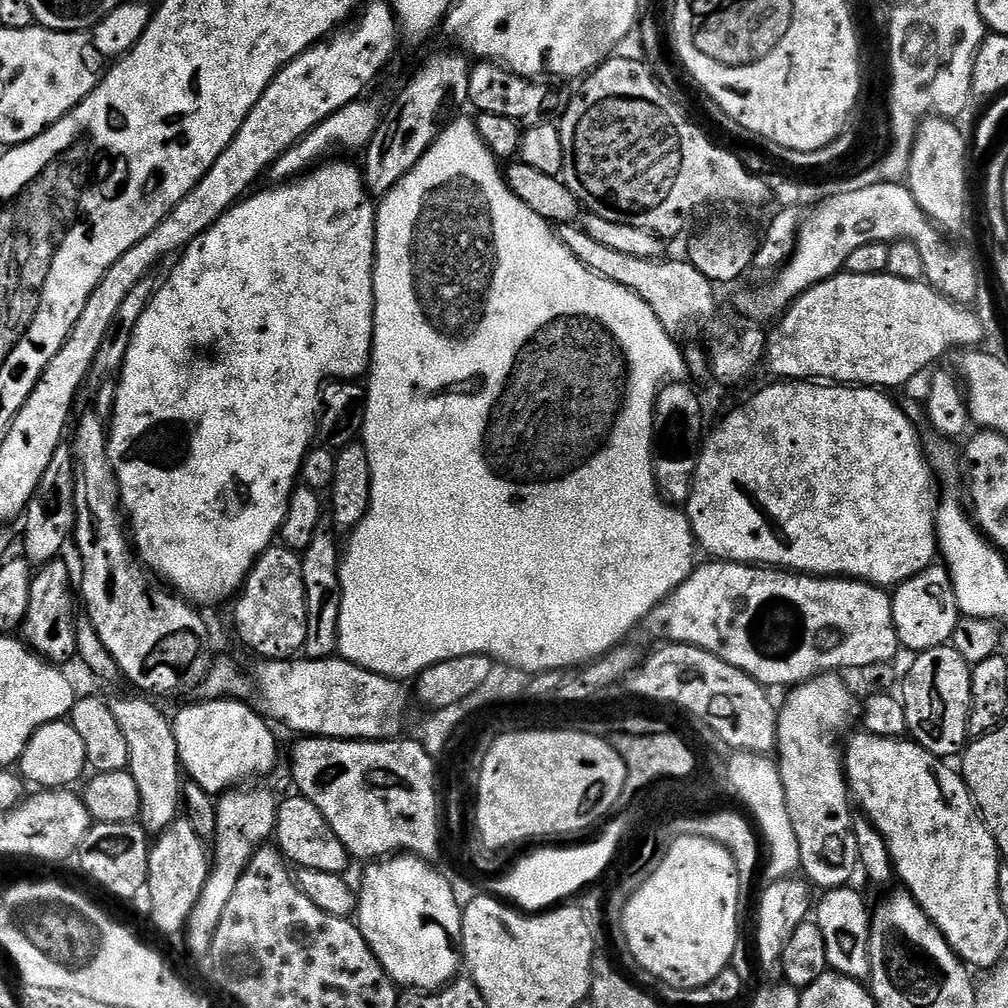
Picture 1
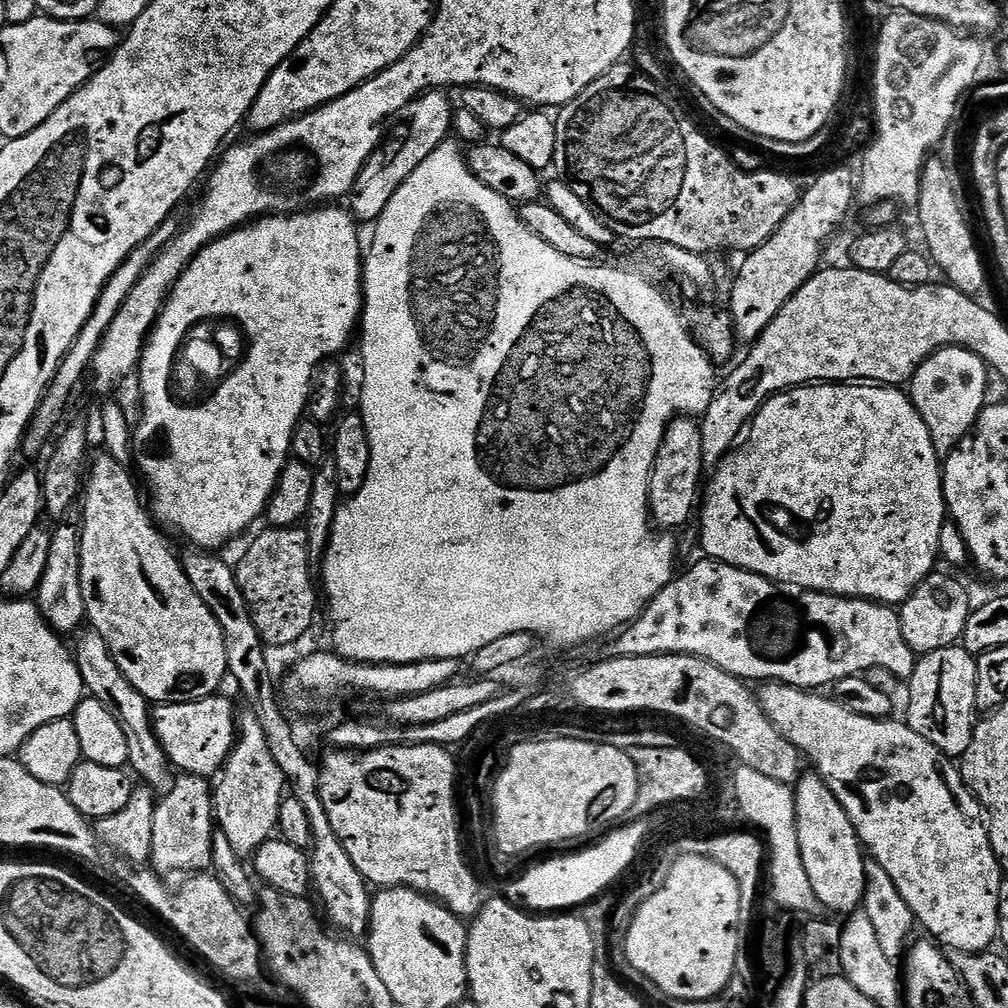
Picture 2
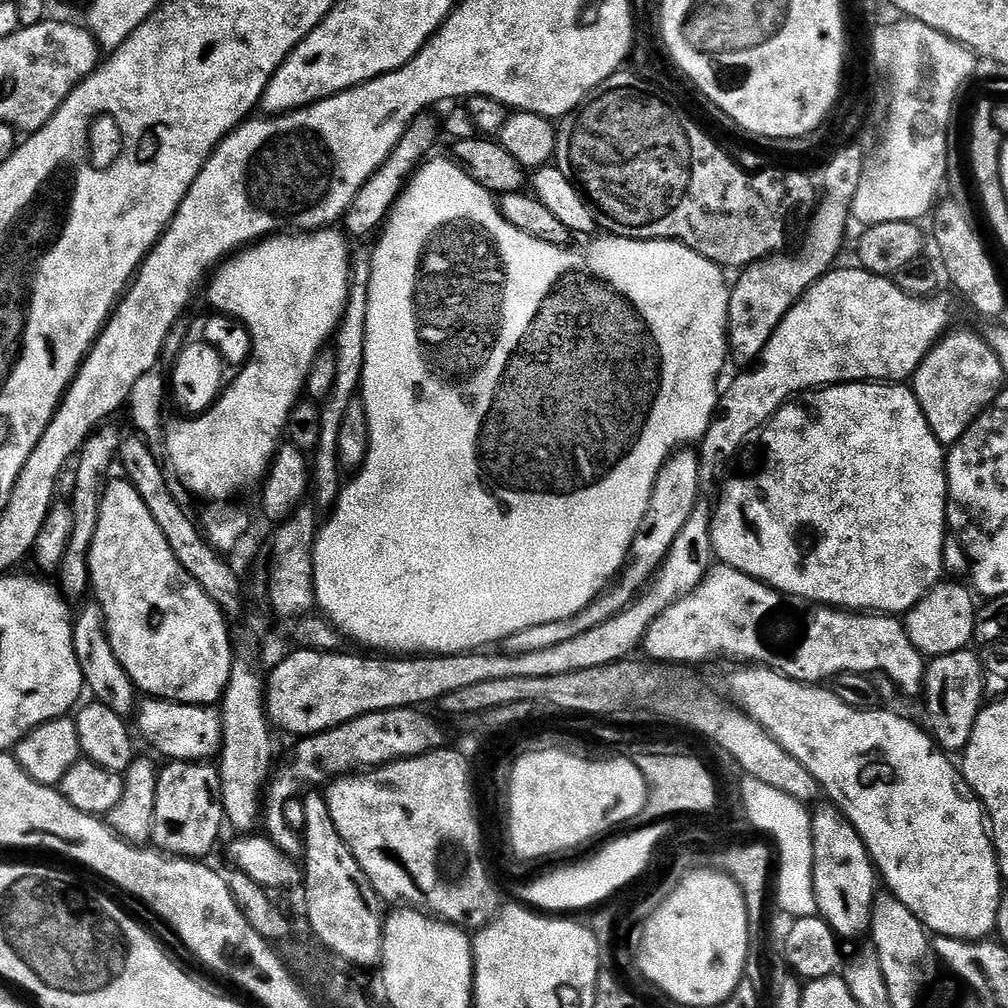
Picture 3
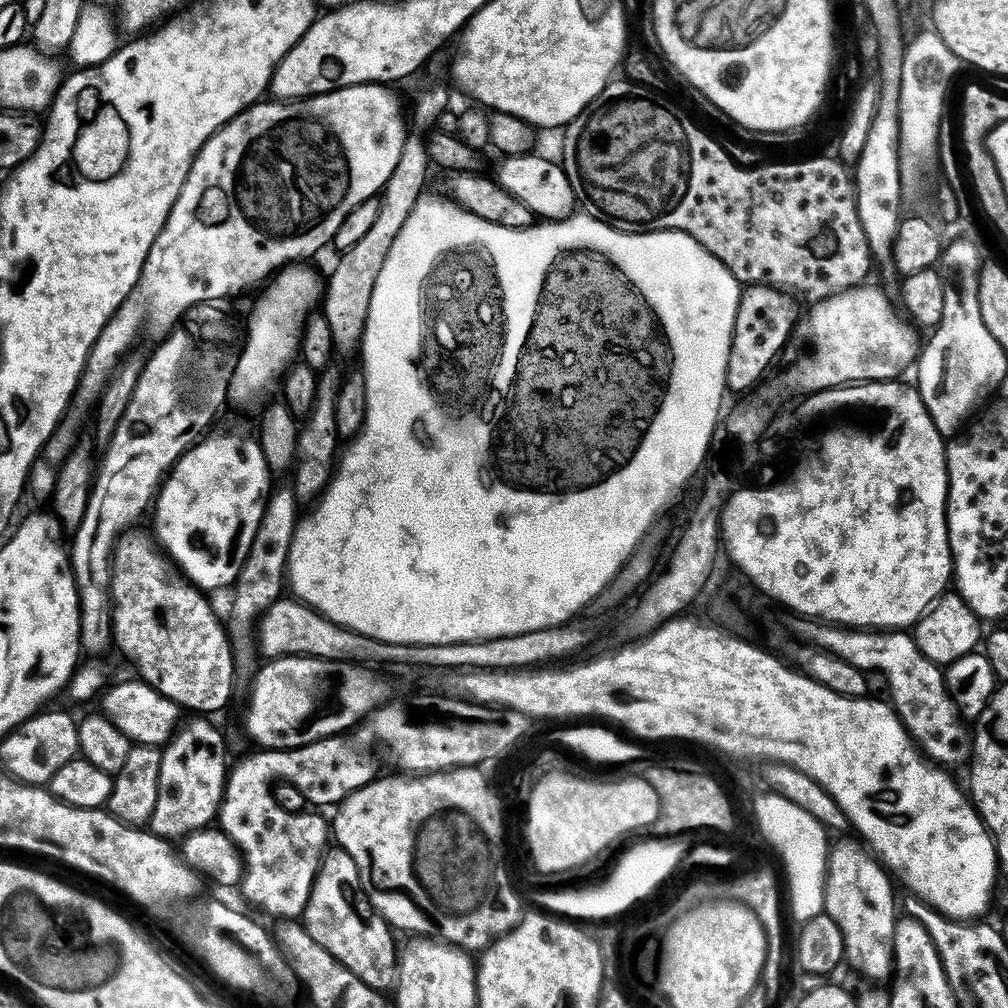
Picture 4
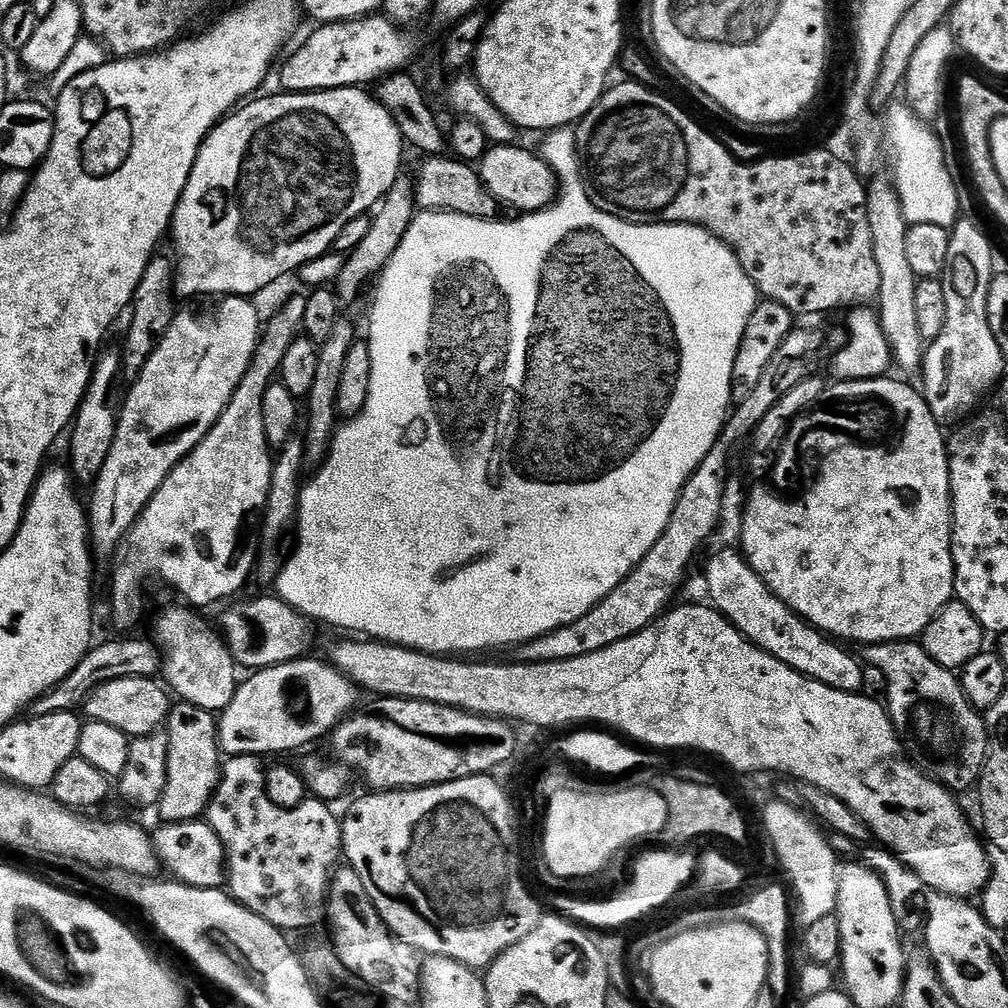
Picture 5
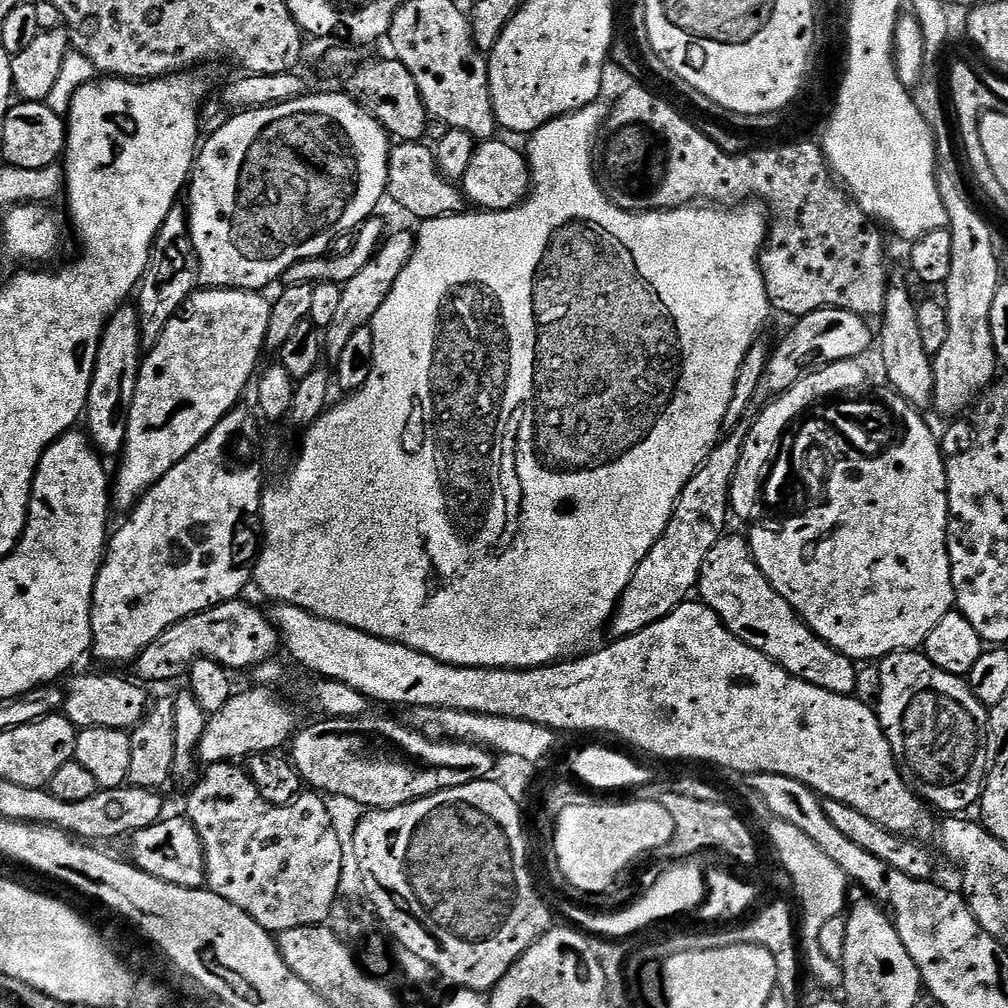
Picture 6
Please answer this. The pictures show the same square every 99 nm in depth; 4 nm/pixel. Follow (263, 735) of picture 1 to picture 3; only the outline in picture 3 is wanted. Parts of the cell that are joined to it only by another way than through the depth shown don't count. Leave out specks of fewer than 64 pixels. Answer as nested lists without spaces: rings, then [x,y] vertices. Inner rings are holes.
[[[144,698],[139,701],[140,732],[161,752],[173,760],[207,761],[221,750],[223,728],[220,713],[215,707],[192,704],[177,704],[174,701]]]

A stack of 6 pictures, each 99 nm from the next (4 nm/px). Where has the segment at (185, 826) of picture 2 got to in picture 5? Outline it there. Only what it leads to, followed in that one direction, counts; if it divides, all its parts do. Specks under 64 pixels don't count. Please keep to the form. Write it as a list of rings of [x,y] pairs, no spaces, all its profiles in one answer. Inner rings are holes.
[[[188,703],[171,705],[166,721],[168,761],[166,762],[166,790],[158,805],[160,820],[169,824],[199,820],[207,813],[208,804],[219,786],[222,753],[216,738],[218,720],[213,713]]]

